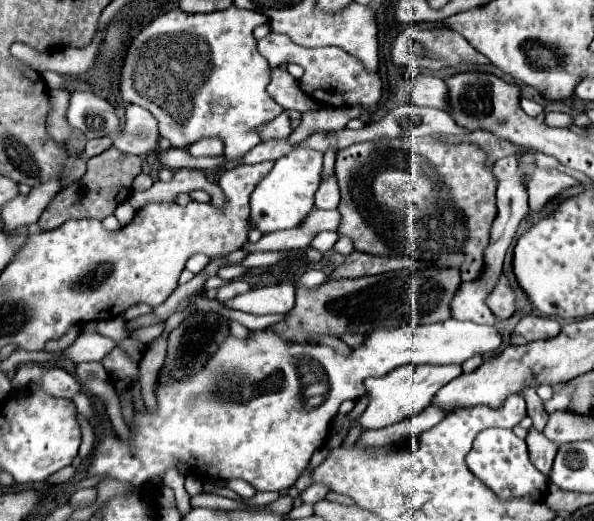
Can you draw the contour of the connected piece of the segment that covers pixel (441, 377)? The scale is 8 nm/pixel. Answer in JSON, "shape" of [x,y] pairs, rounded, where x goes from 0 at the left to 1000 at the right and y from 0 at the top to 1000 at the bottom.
{"shape":[[[677,701],[667,712],[657,712],[657,720],[646,720],[643,727],[616,727],[616,758],[620,758],[620,781],[609,793],[606,804],[589,808],[584,797],[567,795],[561,808],[562,827],[569,829],[574,818],[584,814],[589,820],[608,818],[616,823],[640,823],[653,820],[660,812],[670,812],[684,800],[694,800],[707,793],[714,781],[721,781],[741,743],[758,735],[758,727],[771,724],[778,716],[774,701]]]}

